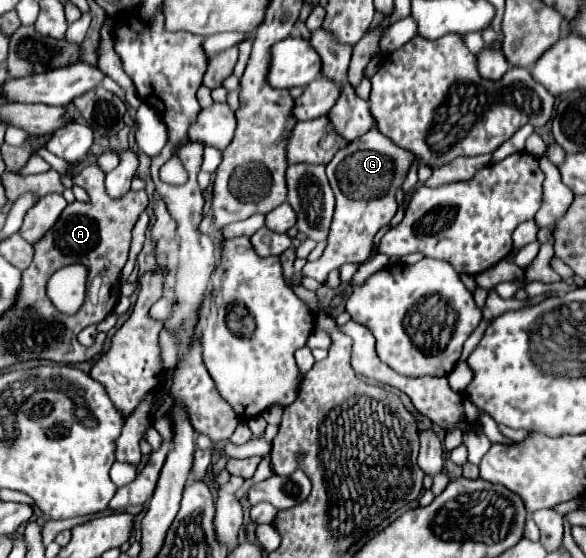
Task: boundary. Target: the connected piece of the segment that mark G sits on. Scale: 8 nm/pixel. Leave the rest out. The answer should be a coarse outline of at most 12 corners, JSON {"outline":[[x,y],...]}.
{"outline":[[375,127],[333,157],[329,245],[303,267],[371,257],[413,157]]}

